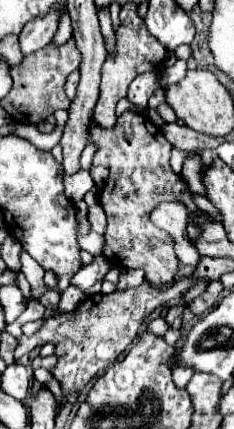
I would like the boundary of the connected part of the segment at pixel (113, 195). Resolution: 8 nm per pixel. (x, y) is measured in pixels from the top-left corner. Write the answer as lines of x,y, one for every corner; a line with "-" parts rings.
126,111
122,115
122,131
118,131
116,127
110,127
110,129
100,127
100,125
96,125
96,121
92,117
90,125
88,125
88,137
86,139
88,139
88,143
96,145
94,165
106,165
108,169
112,169
108,175
106,187
102,191
102,209
108,215
108,229
104,233
102,255
106,257
106,261
110,265
116,265
116,267
144,269
146,281
150,281
150,283
156,283
156,285
170,283
176,275
176,269
178,269
178,259
174,255
174,241
170,239
170,235
166,231
152,225
150,213
162,201
184,201
190,209
190,217
198,209
190,201
190,191
188,191
184,179
182,176
174,175
174,171
170,167
170,153
168,151
172,151
172,145
166,141
162,131
160,131
160,145
158,145
158,127
146,115
142,119
140,113
132,113
132,111

